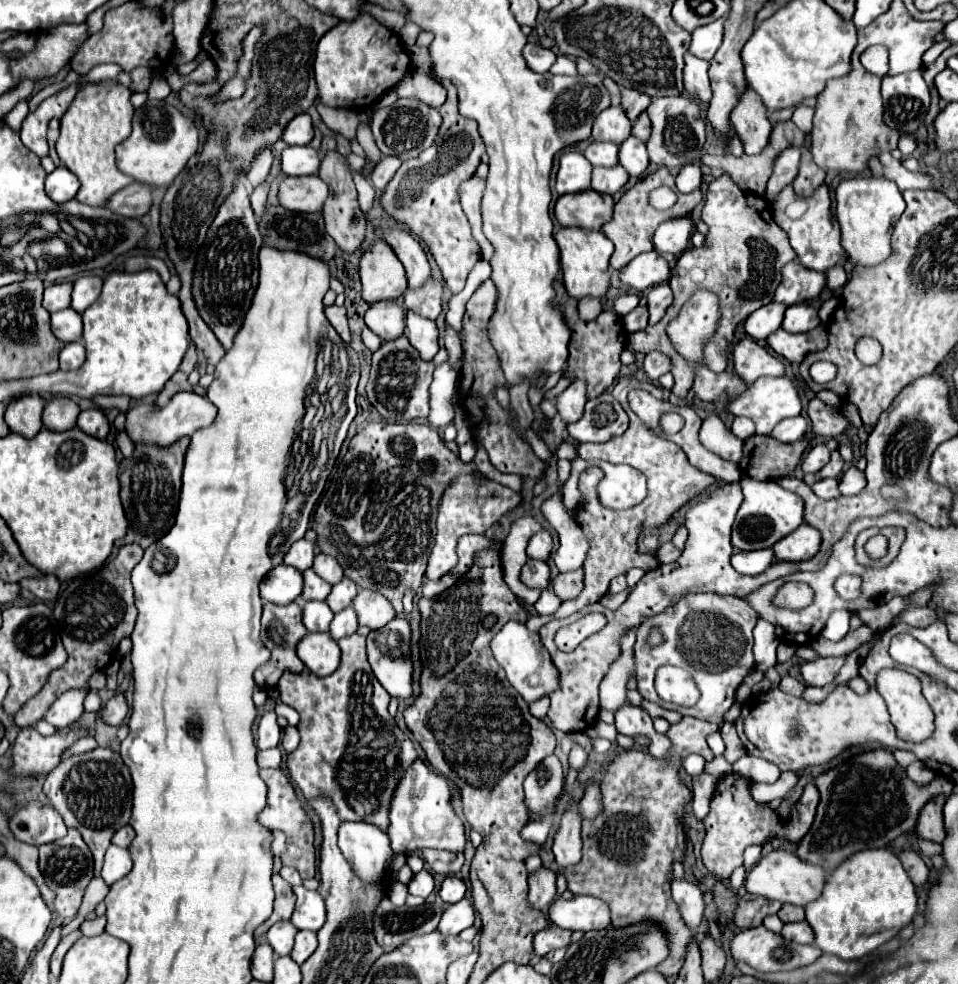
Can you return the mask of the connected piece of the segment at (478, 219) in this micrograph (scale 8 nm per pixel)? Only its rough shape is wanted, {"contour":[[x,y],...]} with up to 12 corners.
{"contour":[[478,175],[460,185],[460,203],[484,261],[494,255],[482,233],[482,195],[486,179]]}

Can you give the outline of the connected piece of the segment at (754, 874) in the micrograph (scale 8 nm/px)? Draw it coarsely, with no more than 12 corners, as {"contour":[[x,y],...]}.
{"contour":[[776,849],[746,877],[746,891],[806,907],[824,867]]}

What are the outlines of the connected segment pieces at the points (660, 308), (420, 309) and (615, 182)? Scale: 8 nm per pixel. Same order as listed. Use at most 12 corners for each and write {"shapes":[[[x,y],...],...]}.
{"shapes":[[[668,283],[648,293],[650,325],[658,323],[672,301]],[[430,277],[404,293],[404,305],[428,319],[442,313],[442,285]],[[594,167],[592,189],[614,195],[626,185],[628,171]]]}

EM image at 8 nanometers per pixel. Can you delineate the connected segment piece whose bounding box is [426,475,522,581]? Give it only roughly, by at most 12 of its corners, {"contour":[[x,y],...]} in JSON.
{"contour":[[472,475],[446,487],[426,577],[458,561],[462,535],[484,533],[522,495]]}

